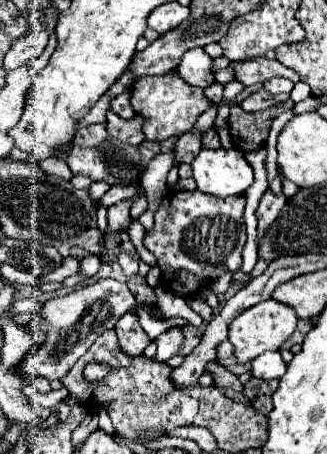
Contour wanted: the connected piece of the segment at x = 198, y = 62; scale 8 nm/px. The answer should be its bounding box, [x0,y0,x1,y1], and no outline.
[179,47,213,87]

